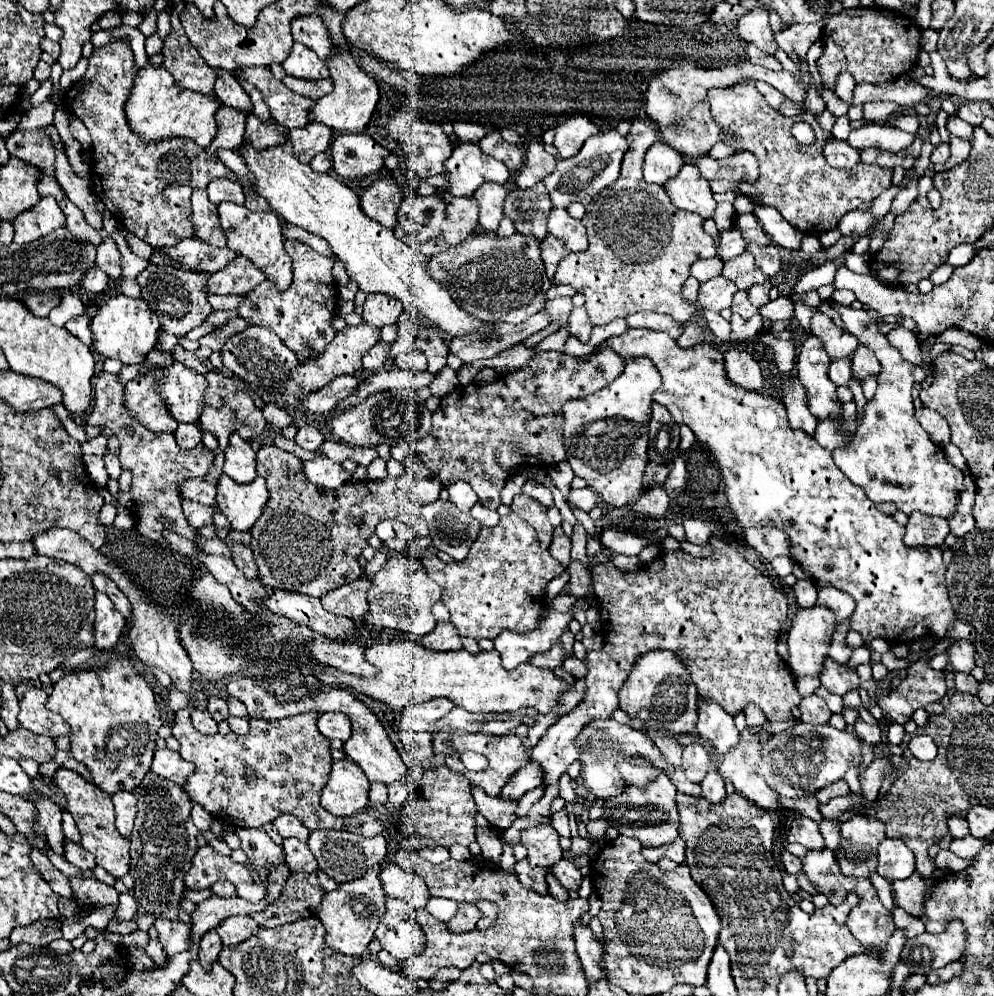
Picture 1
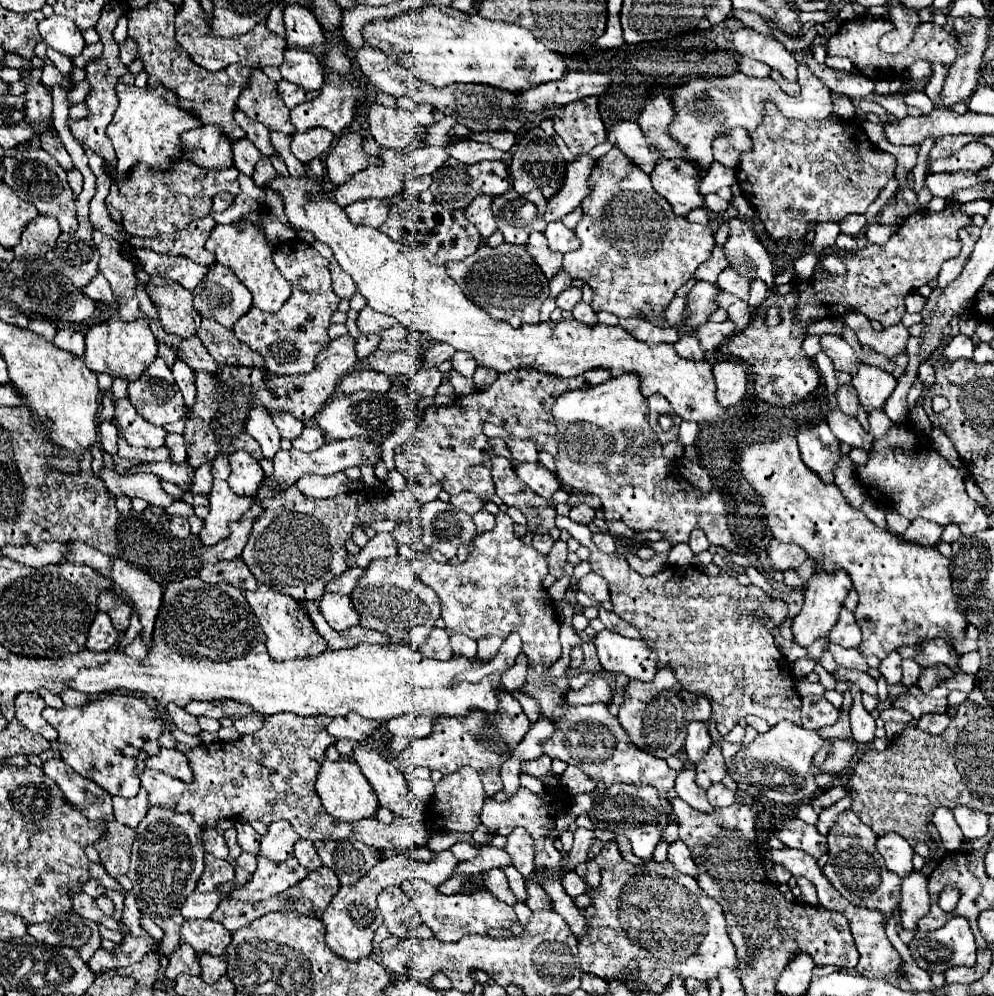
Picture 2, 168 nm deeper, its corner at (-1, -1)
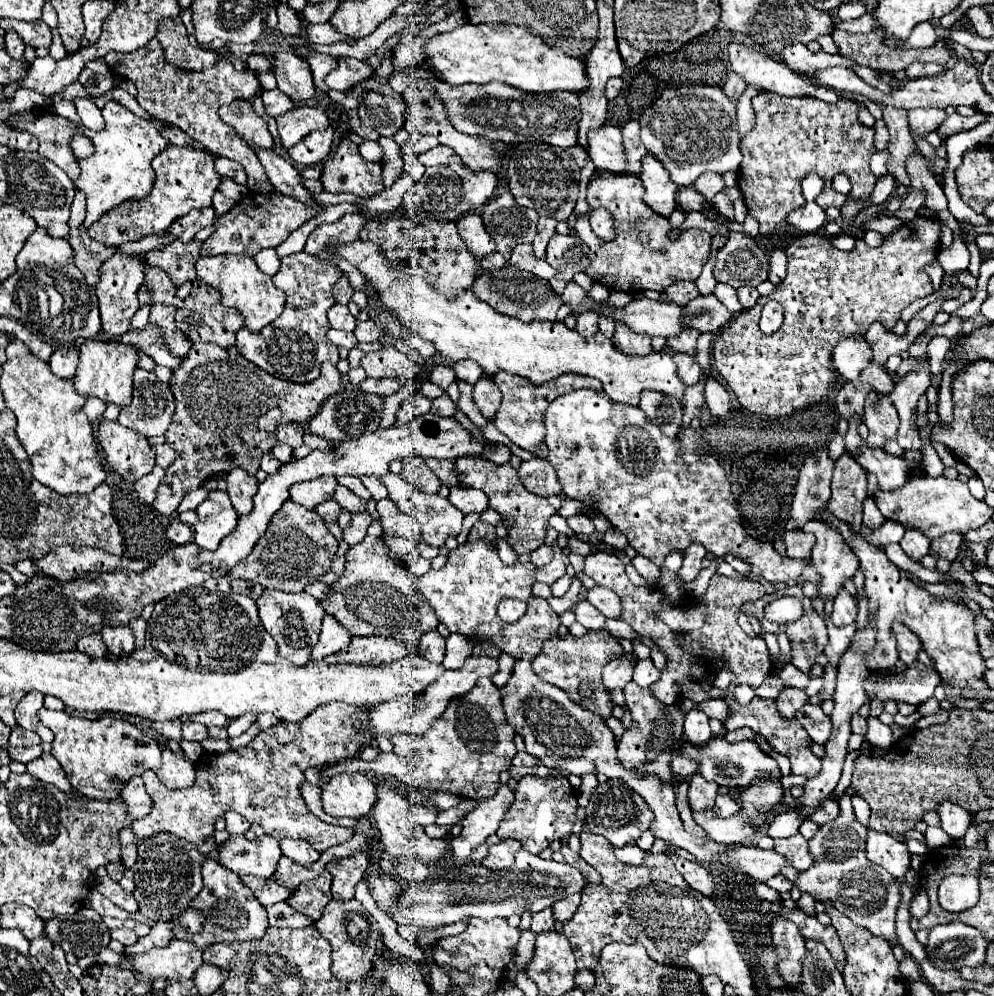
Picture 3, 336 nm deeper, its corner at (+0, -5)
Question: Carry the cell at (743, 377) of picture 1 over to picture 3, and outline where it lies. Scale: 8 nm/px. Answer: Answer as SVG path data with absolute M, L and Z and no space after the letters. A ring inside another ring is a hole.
M709 377L707 385L705 385L705 403L707 403L707 409L711 411L711 415L715 415L715 417L723 417L731 409L729 391L713 377Z

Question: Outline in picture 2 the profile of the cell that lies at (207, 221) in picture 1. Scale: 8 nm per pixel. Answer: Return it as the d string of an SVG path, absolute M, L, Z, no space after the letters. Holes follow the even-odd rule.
M208 213L200 219L190 221L186 229L180 229L172 235L158 235L158 237L152 237L152 239L129 236L128 244L134 248L148 247L148 249L156 249L158 253L190 257L196 263L208 265L208 263L214 263L214 257L212 257L212 253L208 253L208 249L204 249L204 243L210 237L214 227L216 227L216 221Z

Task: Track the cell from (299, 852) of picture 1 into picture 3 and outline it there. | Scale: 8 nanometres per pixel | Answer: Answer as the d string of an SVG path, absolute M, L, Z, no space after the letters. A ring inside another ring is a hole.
M289 837L281 839L279 847L283 849L283 853L287 857L291 857L299 865L311 865L311 863L315 863L319 859L319 853L303 839L289 839Z

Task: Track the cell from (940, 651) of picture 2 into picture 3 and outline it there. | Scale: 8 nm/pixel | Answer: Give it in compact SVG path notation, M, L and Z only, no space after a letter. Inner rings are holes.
M893 623L891 633L893 633L893 639L897 643L899 659L905 665L913 665L917 661L917 653L921 651L921 643L919 643L917 635L911 629L907 629L905 625L901 625L901 623Z

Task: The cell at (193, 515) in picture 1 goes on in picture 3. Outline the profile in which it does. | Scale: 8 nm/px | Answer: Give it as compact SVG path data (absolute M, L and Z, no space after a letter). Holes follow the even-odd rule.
M173 519L171 525L167 527L167 539L173 543L173 545L185 545L191 541L191 527L187 527L185 523L181 523L179 519Z

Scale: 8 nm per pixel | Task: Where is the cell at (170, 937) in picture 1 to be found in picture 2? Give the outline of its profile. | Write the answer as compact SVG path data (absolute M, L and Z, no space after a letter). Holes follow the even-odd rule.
M178 945L172 955L168 955L168 967L166 967L166 977L176 979L180 973L190 973L190 975L200 975L200 963L196 953L188 949L188 945Z

